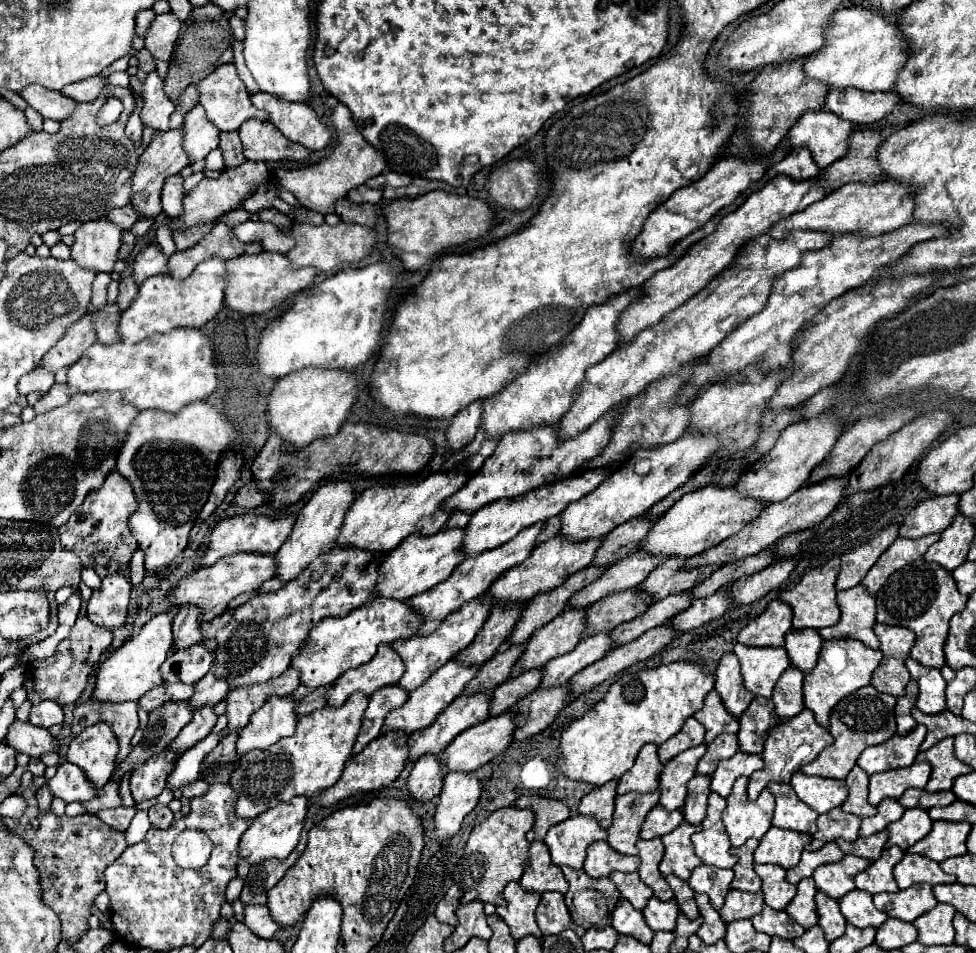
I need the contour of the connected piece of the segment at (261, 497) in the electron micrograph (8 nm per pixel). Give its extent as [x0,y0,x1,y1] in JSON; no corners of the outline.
[232,482,266,508]

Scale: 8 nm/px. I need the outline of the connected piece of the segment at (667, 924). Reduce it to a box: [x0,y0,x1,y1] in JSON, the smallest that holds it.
[642,896,680,932]

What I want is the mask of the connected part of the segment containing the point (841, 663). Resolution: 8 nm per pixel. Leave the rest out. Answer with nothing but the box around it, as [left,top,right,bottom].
[804,638,882,728]

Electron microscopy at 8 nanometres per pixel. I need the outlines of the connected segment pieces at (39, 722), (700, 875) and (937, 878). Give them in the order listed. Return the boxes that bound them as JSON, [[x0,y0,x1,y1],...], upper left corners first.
[[30,700,64,728],[688,866,734,910],[894,854,956,890]]

